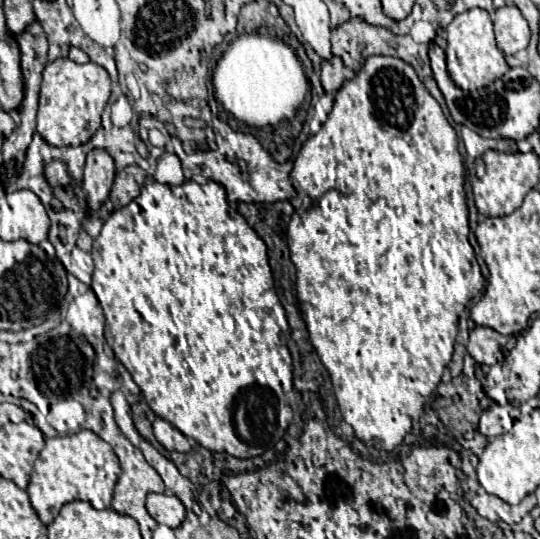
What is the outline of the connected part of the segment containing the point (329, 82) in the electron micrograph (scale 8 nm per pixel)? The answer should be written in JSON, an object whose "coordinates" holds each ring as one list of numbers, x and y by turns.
{"coordinates":[[338,56,322,62,320,80,322,80,322,86,328,94,336,94,340,90,340,86,344,84,344,64]]}

